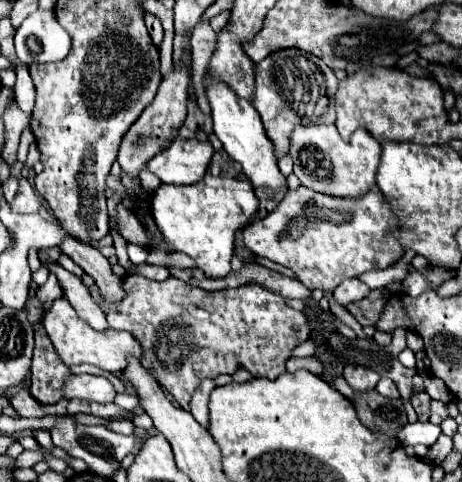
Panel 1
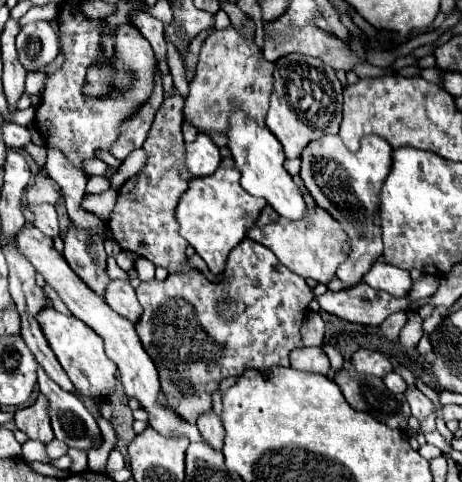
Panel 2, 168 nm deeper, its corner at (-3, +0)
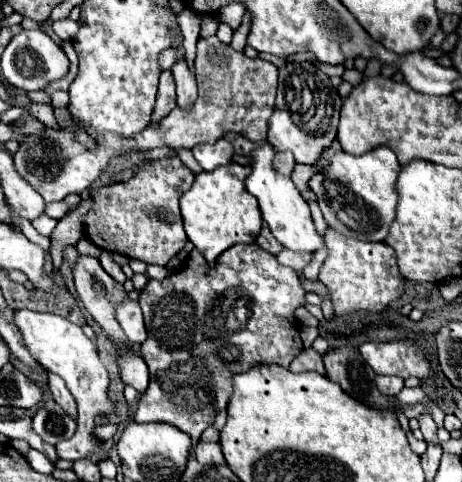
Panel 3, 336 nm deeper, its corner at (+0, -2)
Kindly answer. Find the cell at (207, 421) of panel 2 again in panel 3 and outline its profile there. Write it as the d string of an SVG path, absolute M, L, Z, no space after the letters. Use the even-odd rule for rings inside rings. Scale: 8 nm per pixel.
M198 442L196 460L200 464L224 464L220 444L218 442Z

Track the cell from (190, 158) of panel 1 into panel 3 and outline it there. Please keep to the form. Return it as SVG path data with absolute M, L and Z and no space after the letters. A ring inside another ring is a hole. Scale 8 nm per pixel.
M220 138L212 146L210 144L200 144L200 146L192 148L192 154L198 160L198 164L202 166L202 170L210 172L218 166L226 166L226 164L232 162L234 146L226 138Z

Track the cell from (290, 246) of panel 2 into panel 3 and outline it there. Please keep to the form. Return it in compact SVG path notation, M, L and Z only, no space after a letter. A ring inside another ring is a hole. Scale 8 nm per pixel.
M282 250L276 258L278 258L280 264L284 264L284 266L290 266L290 268L294 268L294 270L304 270L304 266L312 260L312 254L308 254L308 252Z

